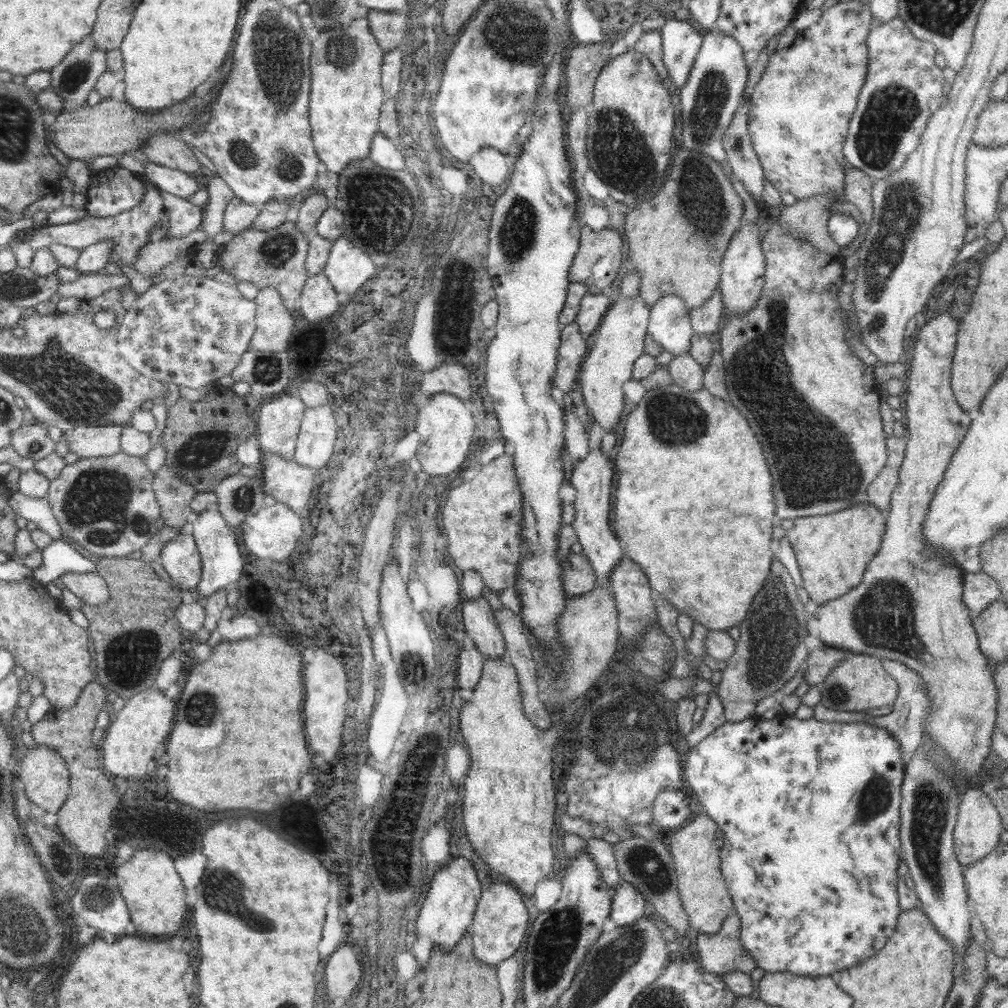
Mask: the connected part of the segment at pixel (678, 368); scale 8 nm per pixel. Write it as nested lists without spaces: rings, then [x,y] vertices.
[[[684,353],[675,356],[666,366],[667,371],[672,377],[673,383],[689,390],[696,392],[703,386],[703,369],[699,362],[696,362],[690,353]]]

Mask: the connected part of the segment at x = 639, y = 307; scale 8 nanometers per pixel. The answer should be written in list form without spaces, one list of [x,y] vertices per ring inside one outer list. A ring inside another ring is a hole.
[[[640,295],[621,296],[602,317],[596,332],[596,340],[590,348],[589,356],[581,365],[579,389],[590,410],[594,424],[612,432],[618,426],[620,414],[624,410],[622,385],[632,379],[636,359],[644,353],[644,339],[647,336],[650,307]]]

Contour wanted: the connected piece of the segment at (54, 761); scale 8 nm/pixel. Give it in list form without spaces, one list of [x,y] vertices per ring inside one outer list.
[[[44,745],[31,750],[19,750],[15,769],[16,785],[25,790],[28,800],[36,810],[43,813],[58,813],[69,797],[70,777],[64,758],[58,751]]]

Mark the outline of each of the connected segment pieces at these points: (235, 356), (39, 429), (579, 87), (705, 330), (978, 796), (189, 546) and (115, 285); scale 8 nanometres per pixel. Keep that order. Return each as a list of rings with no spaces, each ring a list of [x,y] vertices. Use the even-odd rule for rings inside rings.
[[[182,275],[170,280],[161,280],[150,286],[142,295],[137,295],[131,307],[127,309],[126,314],[122,317],[122,320],[119,321],[120,323],[115,333],[117,352],[132,368],[135,368],[140,374],[148,378],[159,380],[166,385],[174,382],[174,384],[178,384],[178,386],[202,389],[205,388],[208,383],[213,383],[215,380],[222,378],[222,376],[231,374],[232,370],[234,370],[236,365],[240,362],[244,352],[251,350],[249,344],[256,330],[256,311],[257,304],[253,300],[249,300],[241,295],[240,291],[236,288],[236,284],[231,285],[230,283],[217,282],[211,275],[204,277]]]
[[[38,422],[11,431],[10,445],[20,456],[34,461],[46,458],[56,448],[56,442],[48,436],[47,426]]]
[[[607,30],[604,31],[603,41],[583,45],[582,43],[573,44],[570,49],[570,57],[566,62],[566,102],[570,108],[589,109],[593,102],[594,85],[602,70],[607,63],[601,54],[601,49],[605,44],[612,47],[616,34]]]
[[[716,289],[701,307],[689,312],[690,324],[696,334],[708,336],[723,328],[724,315],[725,306],[722,302],[722,295],[720,289]]]
[[[965,789],[960,807],[958,807],[958,818],[953,832],[953,849],[958,862],[965,867],[984,858],[1001,845],[1001,832],[1001,818],[988,795],[982,789]]]
[[[189,530],[169,540],[161,548],[164,570],[173,580],[173,584],[185,590],[195,591],[201,579],[201,556],[194,537]]]
[[[101,273],[83,274],[74,282],[63,282],[58,285],[57,293],[61,298],[73,296],[78,300],[96,299],[110,289],[129,288],[129,279],[125,274]]]

